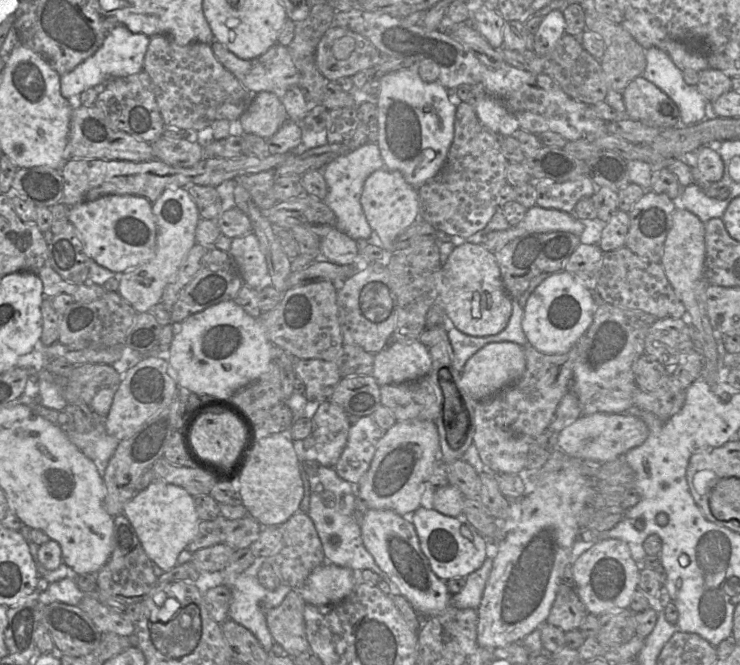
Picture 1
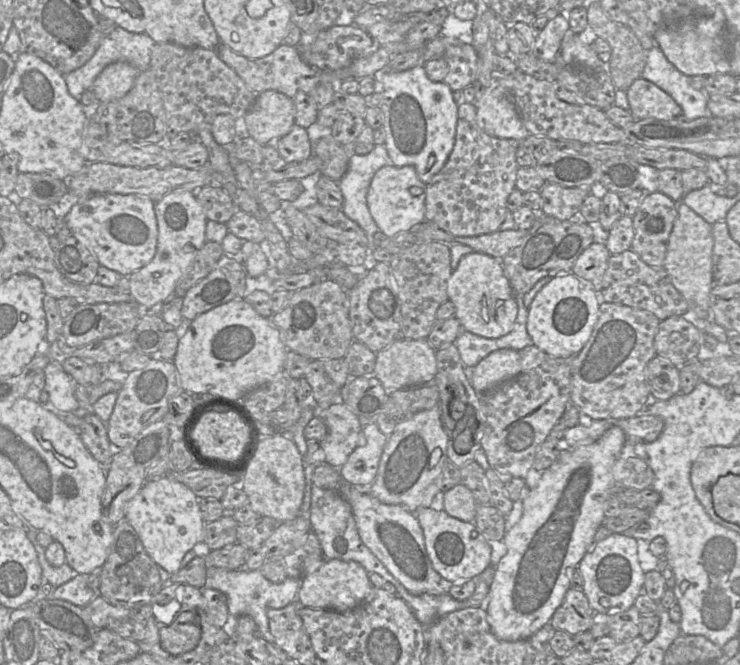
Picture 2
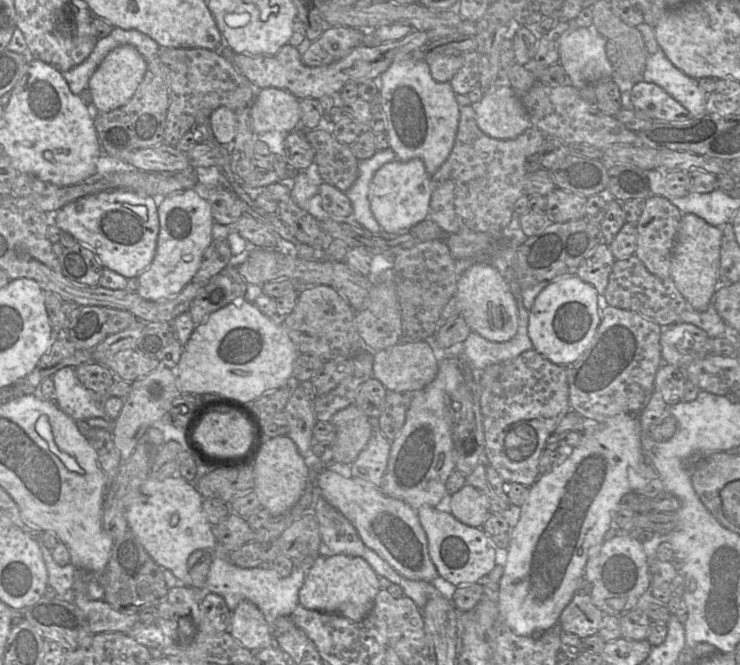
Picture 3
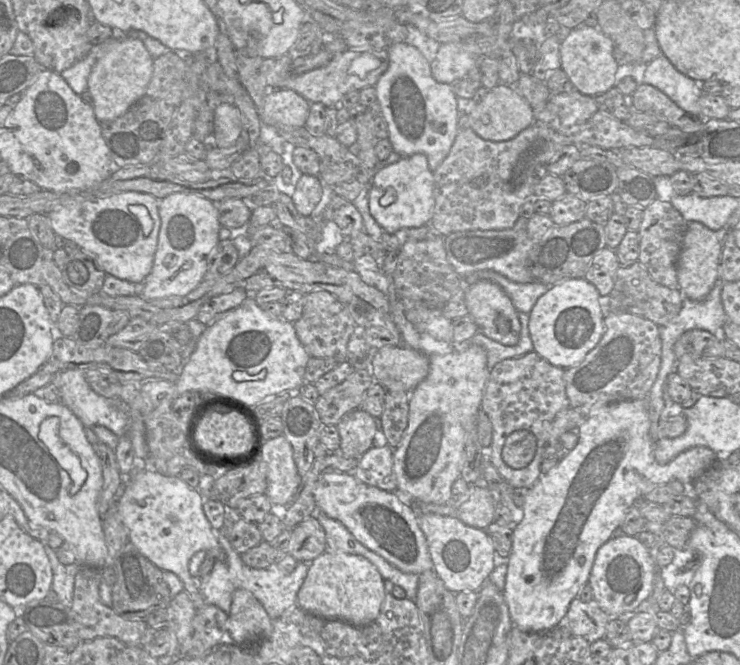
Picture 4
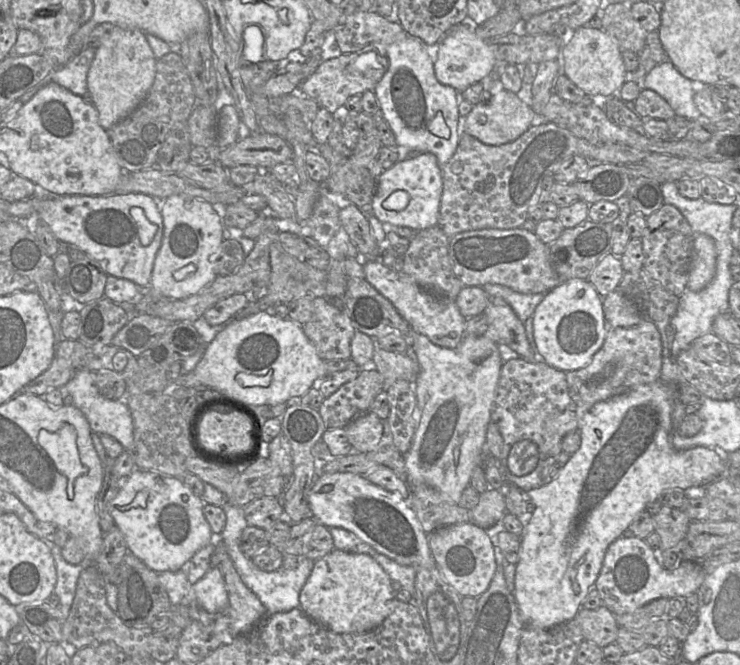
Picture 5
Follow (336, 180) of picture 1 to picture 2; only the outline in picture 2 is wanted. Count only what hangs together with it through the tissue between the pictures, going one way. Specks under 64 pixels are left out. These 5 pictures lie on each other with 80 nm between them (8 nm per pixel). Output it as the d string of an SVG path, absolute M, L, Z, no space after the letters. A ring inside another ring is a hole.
M375 145L366 155L353 154L349 158L348 169L338 181L343 194L343 213L356 222L368 235L373 237L379 230L372 218L367 194L375 173L392 162L384 145Z

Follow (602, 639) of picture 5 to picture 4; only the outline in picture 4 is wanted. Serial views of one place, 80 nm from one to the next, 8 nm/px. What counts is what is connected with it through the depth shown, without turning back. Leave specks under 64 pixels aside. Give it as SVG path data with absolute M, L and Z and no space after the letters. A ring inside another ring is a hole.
M578 597L572 600L565 623L573 636L589 643L604 639L610 617L594 602L582 602Z

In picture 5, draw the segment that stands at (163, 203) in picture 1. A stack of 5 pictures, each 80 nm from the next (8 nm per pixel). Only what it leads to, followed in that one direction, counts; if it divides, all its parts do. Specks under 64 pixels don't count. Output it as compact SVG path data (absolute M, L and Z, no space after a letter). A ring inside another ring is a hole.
M171 195L165 199L160 211L163 218L163 237L161 246L157 252L152 271L150 288L154 291L153 298L150 295L138 294L132 302L132 307L138 301L153 303L154 299L182 299L196 294L210 284L215 277L215 262L220 256L223 241L223 222L214 210L212 204L205 200L188 195Z

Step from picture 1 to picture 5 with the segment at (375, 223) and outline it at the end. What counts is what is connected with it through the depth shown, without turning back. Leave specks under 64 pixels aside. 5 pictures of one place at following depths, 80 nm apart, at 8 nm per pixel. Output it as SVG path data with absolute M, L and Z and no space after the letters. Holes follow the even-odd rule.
M421 152L383 170L377 179L371 212L382 223L405 226L414 231L425 230L438 225L442 190L442 172L436 156Z

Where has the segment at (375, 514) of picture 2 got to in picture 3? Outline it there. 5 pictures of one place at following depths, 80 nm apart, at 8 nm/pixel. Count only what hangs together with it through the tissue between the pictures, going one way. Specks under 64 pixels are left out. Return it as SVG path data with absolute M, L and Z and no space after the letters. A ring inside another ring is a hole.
M327 468L318 473L318 488L321 496L353 524L363 543L400 575L429 583L440 577L428 552L426 533L412 506L387 496L368 481L346 478Z

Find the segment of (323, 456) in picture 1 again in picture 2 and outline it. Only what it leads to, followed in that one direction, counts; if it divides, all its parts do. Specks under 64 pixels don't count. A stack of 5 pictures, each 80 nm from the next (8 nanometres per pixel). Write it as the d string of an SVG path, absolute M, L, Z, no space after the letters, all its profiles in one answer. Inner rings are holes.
M343 402L330 405L319 418L328 428L327 436L320 442L325 462L333 467L341 467L355 448L364 444L363 425L359 417Z

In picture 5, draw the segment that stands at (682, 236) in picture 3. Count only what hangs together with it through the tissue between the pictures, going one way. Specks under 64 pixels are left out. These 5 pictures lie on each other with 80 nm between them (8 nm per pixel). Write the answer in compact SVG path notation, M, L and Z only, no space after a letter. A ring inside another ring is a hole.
M695 234L687 289L698 292L711 283L716 272L716 259L714 240L706 234Z

